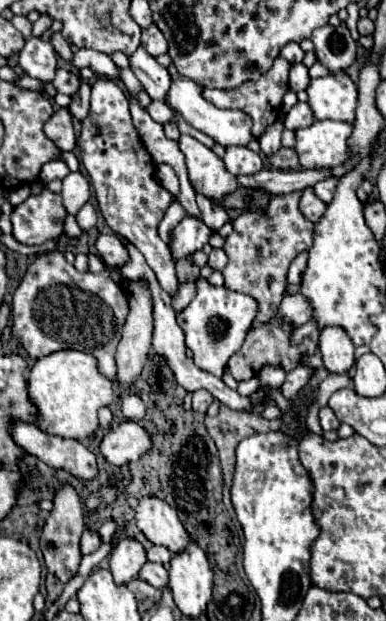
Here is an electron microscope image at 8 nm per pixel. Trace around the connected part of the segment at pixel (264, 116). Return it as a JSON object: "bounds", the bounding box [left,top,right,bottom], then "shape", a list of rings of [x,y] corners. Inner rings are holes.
{"bounds":[203,57,289,137],"shape":[[[277,57],[273,67],[261,75],[257,81],[247,81],[235,89],[209,89],[209,87],[203,87],[203,97],[213,103],[215,107],[221,107],[221,109],[241,109],[245,111],[247,115],[253,117],[253,135],[259,137],[265,127],[269,127],[277,115],[281,113],[281,101],[283,101],[283,95],[289,91],[289,61],[283,59],[283,57]]]}

